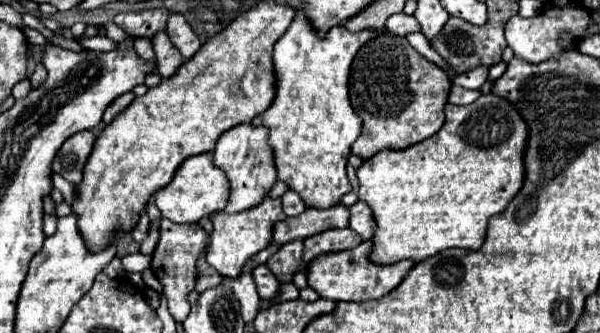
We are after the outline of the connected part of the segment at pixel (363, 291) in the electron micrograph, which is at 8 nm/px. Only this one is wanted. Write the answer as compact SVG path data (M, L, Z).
M364 241L352 251L324 253L308 265L308 285L322 297L330 301L370 301L384 297L394 287L400 285L406 271L414 265L412 261L398 261L396 265L372 265L368 261L370 245Z

